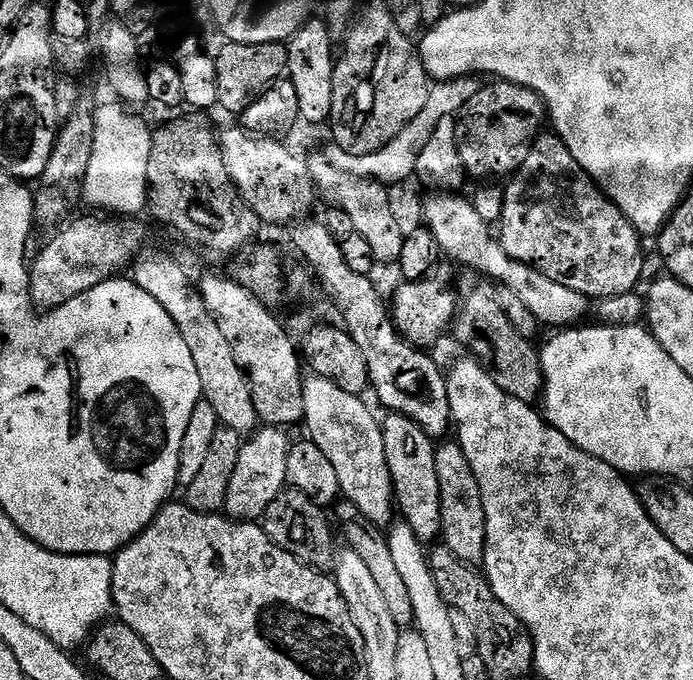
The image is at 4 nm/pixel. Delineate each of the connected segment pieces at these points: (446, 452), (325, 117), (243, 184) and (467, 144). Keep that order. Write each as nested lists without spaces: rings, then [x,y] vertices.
[[[445,439],[436,444],[434,466],[438,469],[438,487],[442,493],[442,544],[465,563],[479,565],[486,550],[486,506],[482,506],[482,490],[478,486],[478,478],[474,478],[470,461],[466,459],[466,450],[462,450],[455,439]]]
[[[310,18],[287,41],[288,64],[286,78],[298,93],[298,110],[300,119],[306,125],[327,125],[332,119],[334,106],[334,70],[336,69],[337,53],[332,53],[334,37],[328,29],[327,19]]]
[[[243,126],[228,128],[219,133],[220,149],[222,150],[222,162],[226,162],[226,170],[234,182],[234,186],[240,192],[240,197],[254,210],[254,214],[265,225],[285,224],[291,226],[313,215],[312,207],[318,201],[318,189],[312,181],[312,175],[308,170],[307,159],[296,152],[291,152],[279,139],[270,136],[254,136],[248,133]]]
[[[501,79],[490,83],[494,84],[485,83],[456,116],[458,154],[462,154],[465,173],[480,180],[476,182],[500,178],[496,176],[508,178],[516,173],[526,162],[532,143],[541,135],[540,127],[546,124],[544,100],[537,92]]]

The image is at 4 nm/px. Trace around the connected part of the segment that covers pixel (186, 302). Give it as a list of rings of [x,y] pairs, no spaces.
[[[148,252],[136,257],[130,268],[130,276],[135,284],[170,318],[174,318],[174,326],[178,326],[178,334],[190,346],[190,354],[194,357],[194,366],[198,366],[198,378],[202,378],[203,399],[214,406],[221,425],[225,428],[233,428],[241,434],[251,434],[258,427],[258,417],[252,391],[248,385],[248,376],[238,366],[238,358],[234,358],[234,349],[226,339],[226,334],[214,322],[210,310],[206,310],[206,302],[202,302],[202,294],[199,287],[188,277],[188,272],[172,256],[164,252]]]

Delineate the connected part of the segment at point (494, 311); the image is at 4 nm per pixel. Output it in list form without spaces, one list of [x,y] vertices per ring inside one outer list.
[[[468,270],[465,273],[460,280],[460,288],[458,284],[462,299],[454,321],[457,342],[468,351],[465,353],[469,357],[483,361],[490,378],[494,378],[494,382],[498,382],[506,394],[518,398],[518,402],[535,405],[544,391],[544,375],[537,345],[522,338],[522,334],[514,330],[510,318],[506,318],[506,310],[502,310],[500,288],[478,272]]]

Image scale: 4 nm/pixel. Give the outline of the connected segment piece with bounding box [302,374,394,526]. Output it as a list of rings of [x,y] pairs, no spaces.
[[[315,374],[304,376],[304,419],[303,427],[308,427],[306,432],[307,439],[313,440],[326,454],[326,459],[334,466],[335,472],[338,473],[338,486],[340,495],[345,500],[354,502],[358,510],[371,524],[377,526],[388,526],[393,523],[394,517],[394,493],[392,490],[392,479],[390,470],[386,462],[386,446],[382,446],[382,430],[380,429],[381,421],[376,420],[376,416],[370,409],[364,405],[365,401],[354,394],[346,394],[346,390],[341,390],[339,386],[334,386],[326,378]]]

